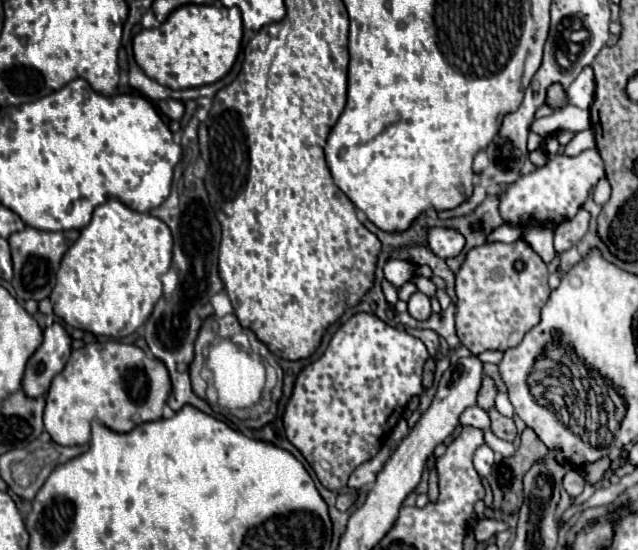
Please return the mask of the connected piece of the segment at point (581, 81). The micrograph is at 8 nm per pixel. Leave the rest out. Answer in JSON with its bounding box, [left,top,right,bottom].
[568,68,594,108]

